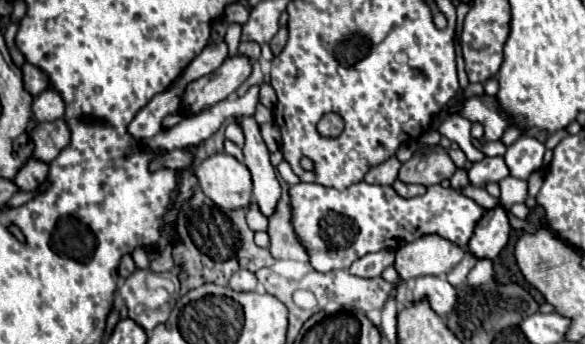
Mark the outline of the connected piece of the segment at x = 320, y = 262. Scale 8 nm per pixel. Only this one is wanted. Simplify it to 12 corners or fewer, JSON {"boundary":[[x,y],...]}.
{"boundary":[[290,186],[318,272],[440,234],[466,250],[484,210],[454,188]]}

